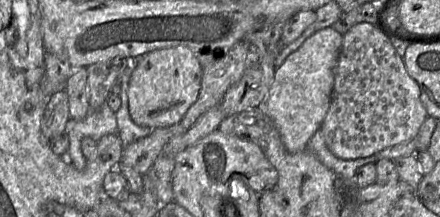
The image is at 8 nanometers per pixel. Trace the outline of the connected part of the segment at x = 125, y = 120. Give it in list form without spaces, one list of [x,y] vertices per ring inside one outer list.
[[[137,59],[131,60],[130,66],[128,66],[119,77],[119,81],[121,83],[121,93],[119,94],[121,97],[121,107],[116,112],[116,117],[118,135],[122,141],[123,149],[129,144],[141,138],[145,138],[152,133],[152,129],[141,127],[133,122],[129,113],[129,80],[135,67],[136,61]]]

